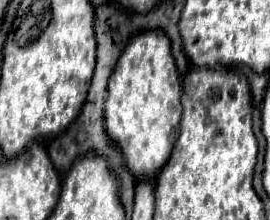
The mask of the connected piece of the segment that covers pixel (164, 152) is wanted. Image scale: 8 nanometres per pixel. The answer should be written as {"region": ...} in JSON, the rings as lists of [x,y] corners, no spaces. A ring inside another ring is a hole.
{"region":[[[149,29],[137,33],[127,47],[123,49],[111,79],[107,87],[107,103],[105,103],[105,129],[107,135],[117,141],[123,149],[125,161],[131,167],[131,173],[141,179],[141,177],[155,177],[163,163],[171,155],[171,147],[175,145],[175,139],[179,135],[179,123],[181,123],[181,79],[179,71],[175,67],[175,59],[171,55],[171,41],[165,35],[165,31],[159,29]]]}

